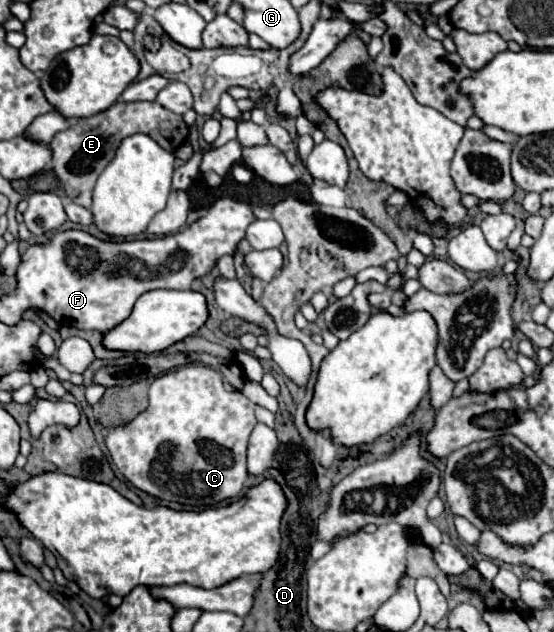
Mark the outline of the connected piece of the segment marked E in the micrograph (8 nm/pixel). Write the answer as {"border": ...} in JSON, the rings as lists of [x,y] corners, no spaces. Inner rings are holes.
{"border":[[[117,101],[107,111],[101,111],[97,115],[85,117],[85,119],[75,119],[69,129],[57,133],[51,139],[49,149],[53,151],[53,159],[51,159],[53,171],[59,177],[59,181],[63,183],[63,189],[73,203],[83,205],[87,209],[91,207],[91,191],[95,187],[97,177],[115,157],[115,151],[119,149],[123,137],[129,137],[135,133],[145,133],[153,141],[157,141],[163,149],[175,153],[187,141],[189,127],[185,125],[181,115],[167,111],[165,107],[161,107],[155,101],[153,103],[149,103],[149,101],[135,101],[135,103]]]}

